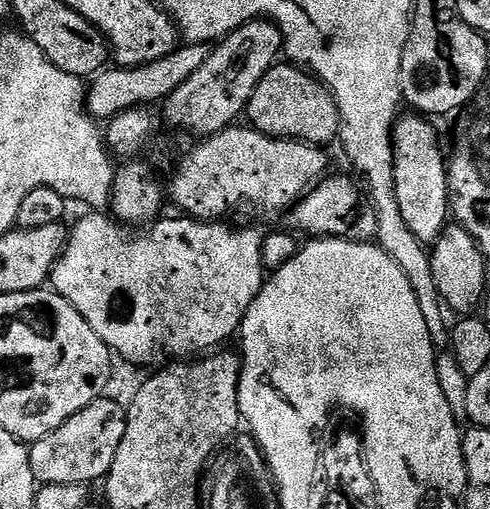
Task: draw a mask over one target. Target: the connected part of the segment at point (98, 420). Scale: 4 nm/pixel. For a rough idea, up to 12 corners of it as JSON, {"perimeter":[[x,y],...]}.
{"perimeter":[[111,395],[31,442],[40,485],[103,482],[127,408]]}

